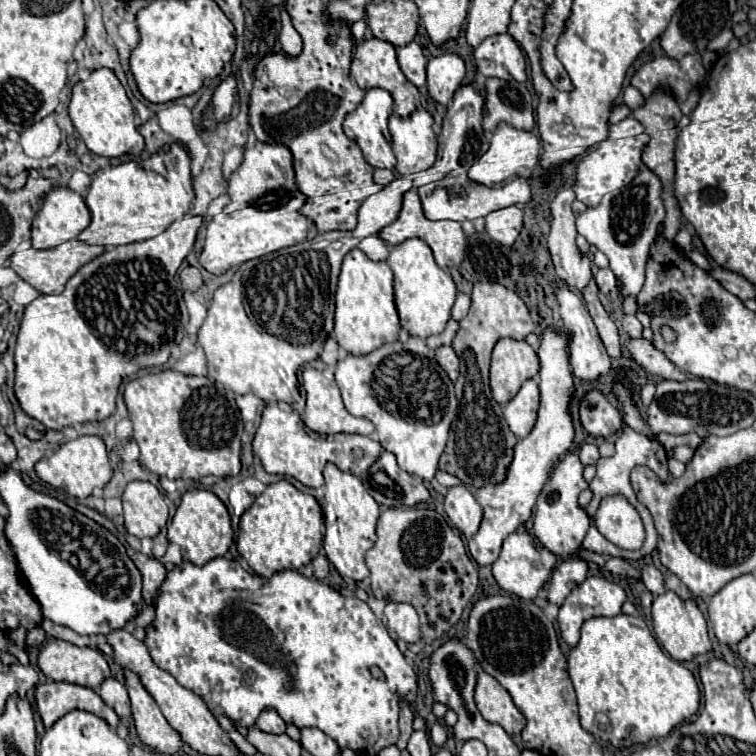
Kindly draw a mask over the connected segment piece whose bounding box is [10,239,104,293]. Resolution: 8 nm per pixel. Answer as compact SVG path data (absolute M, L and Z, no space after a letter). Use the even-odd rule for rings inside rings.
M72 239L72 241L66 241L66 243L58 245L58 247L44 249L44 251L38 251L38 249L32 249L32 247L26 249L26 251L16 251L14 255L10 255L10 267L16 271L16 275L22 281L32 285L36 291L40 291L40 293L62 293L66 281L82 265L86 265L88 261L98 257L102 251L104 251L104 247L88 245L88 243L82 243L78 239Z

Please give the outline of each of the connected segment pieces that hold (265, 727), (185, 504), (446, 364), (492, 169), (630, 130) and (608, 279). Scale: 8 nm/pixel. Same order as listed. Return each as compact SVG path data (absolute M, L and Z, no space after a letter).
M274 709L262 711L262 715L256 719L256 727L258 727L260 731L274 733L274 735L280 735L280 733L286 731L286 723L282 721L282 717L280 717Z
M192 489L182 495L182 501L168 525L168 541L182 549L182 557L194 565L204 565L210 559L226 555L234 542L234 530L230 525L230 515L226 505L206 489Z
M438 347L438 349L436 349L436 359L438 359L440 367L448 373L448 377L450 377L452 381L456 381L456 379L458 379L460 361L458 361L454 349L452 349L452 347Z
M498 123L494 137L490 141L490 149L468 169L468 177L482 183L482 185L496 185L502 181L510 181L514 177L520 177L522 171L532 171L540 161L540 141L534 133L516 129L508 123Z
M630 115L624 121L620 121L620 123L616 123L616 125L610 127L607 139L624 139L624 137L640 135L640 133L644 133L644 127Z
M598 269L598 273L594 275L594 281L598 285L598 291L604 295L614 293L614 289L616 289L616 277L610 269Z

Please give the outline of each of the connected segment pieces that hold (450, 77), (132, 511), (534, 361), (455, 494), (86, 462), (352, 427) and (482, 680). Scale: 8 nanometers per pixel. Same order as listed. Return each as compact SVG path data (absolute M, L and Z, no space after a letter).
M442 53L430 57L426 65L426 77L428 93L432 95L432 99L442 105L448 105L466 77L464 59L458 53Z
M132 481L124 489L126 531L138 539L156 537L168 521L168 505L162 493L148 481Z
M500 339L492 351L490 389L498 403L508 403L520 385L540 371L540 361L526 341Z
M450 487L444 499L444 511L452 525L458 527L466 539L470 539L482 521L482 507L466 487Z
M90 435L72 439L64 445L60 445L52 457L40 459L34 465L34 471L44 483L48 483L56 489L62 489L78 499L88 497L94 489L102 489L112 479L112 467L108 461L106 445L100 437L90 437Z
M304 369L302 385L306 391L304 425L316 433L358 433L372 435L374 425L368 419L354 417L342 405L340 391L316 369Z
M484 671L478 673L474 701L476 701L480 715L486 721L500 725L508 735L522 733L522 729L526 725L524 715L512 703L512 697L508 695L508 691L492 675L488 675Z

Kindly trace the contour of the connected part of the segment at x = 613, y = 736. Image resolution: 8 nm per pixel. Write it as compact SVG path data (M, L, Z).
M620 613L616 617L588 619L582 625L580 641L570 649L566 663L576 691L582 727L614 747L630 747L634 743L666 737L678 723L692 717L700 707L700 693L694 675L662 651L642 617Z

